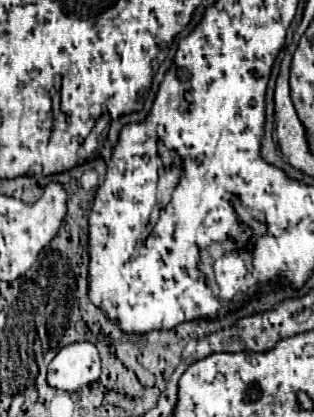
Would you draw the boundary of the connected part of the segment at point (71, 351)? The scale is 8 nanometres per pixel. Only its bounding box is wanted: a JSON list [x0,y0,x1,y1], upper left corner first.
[48,341,100,393]

